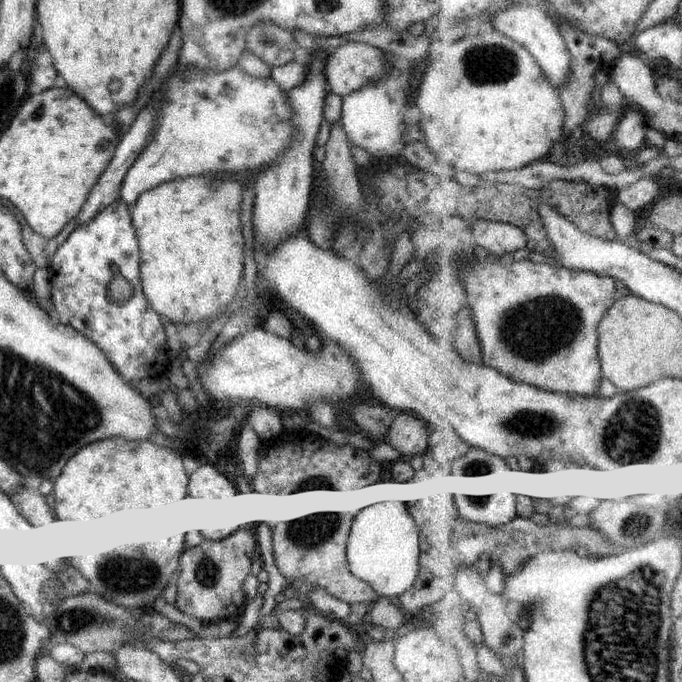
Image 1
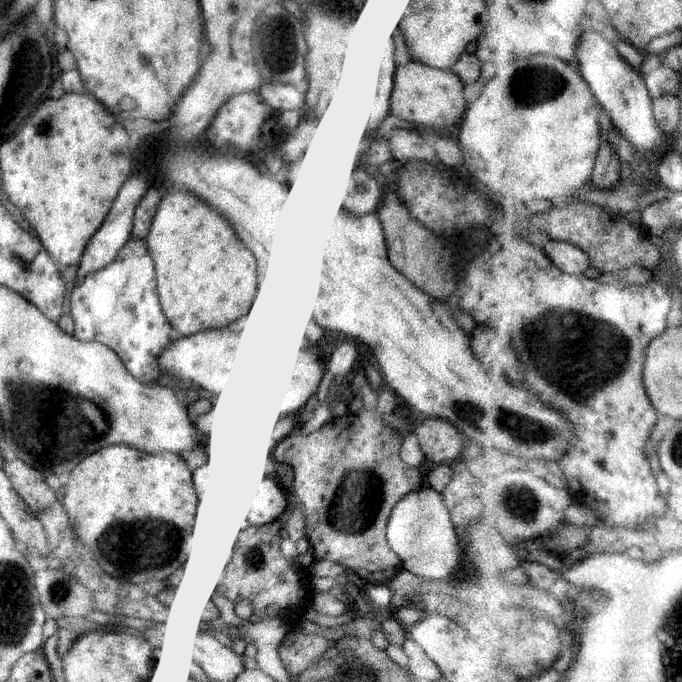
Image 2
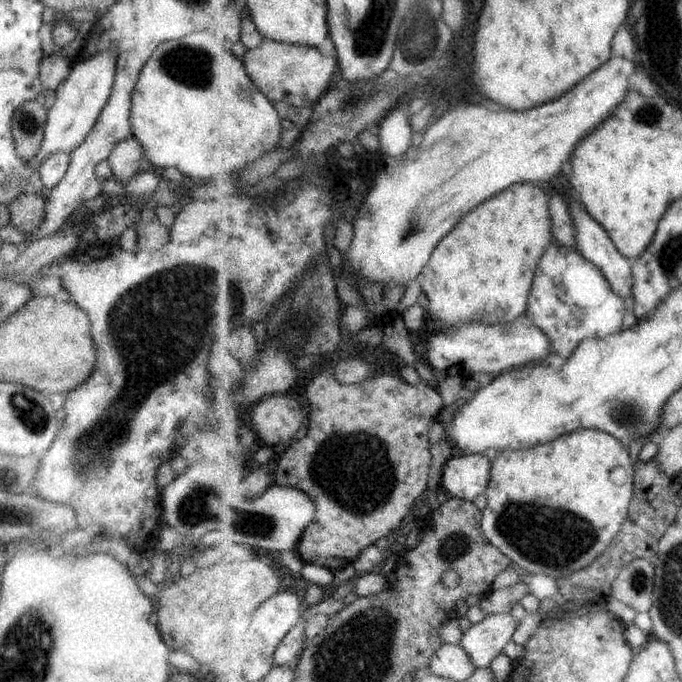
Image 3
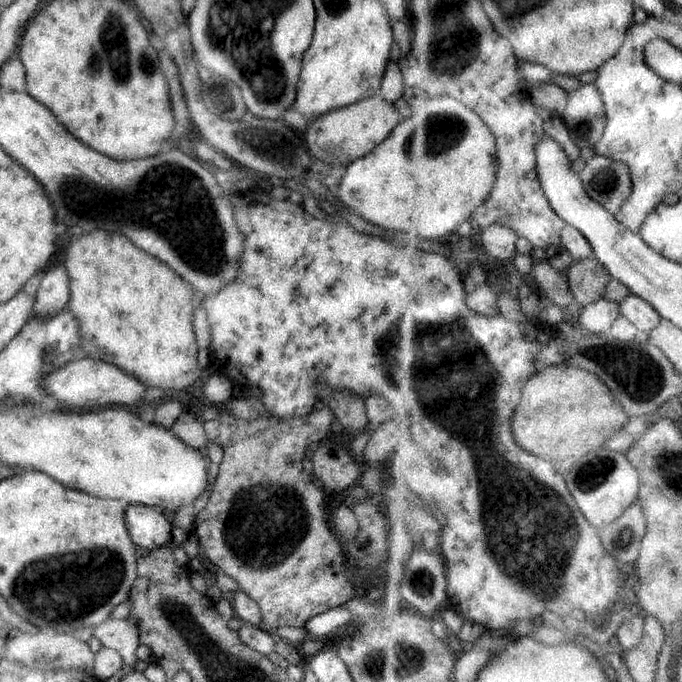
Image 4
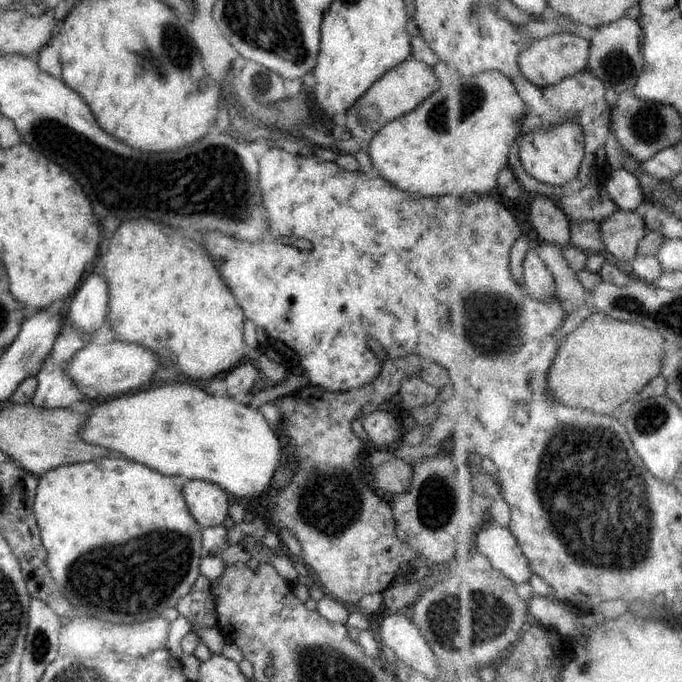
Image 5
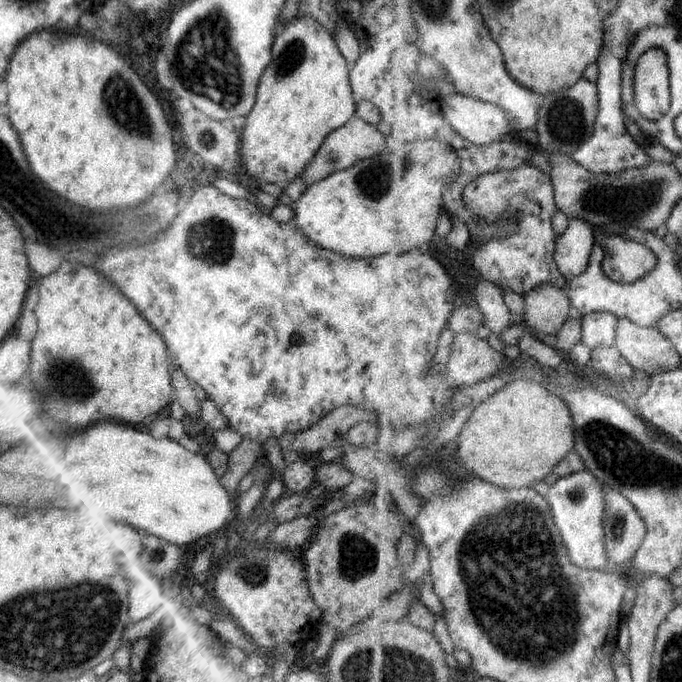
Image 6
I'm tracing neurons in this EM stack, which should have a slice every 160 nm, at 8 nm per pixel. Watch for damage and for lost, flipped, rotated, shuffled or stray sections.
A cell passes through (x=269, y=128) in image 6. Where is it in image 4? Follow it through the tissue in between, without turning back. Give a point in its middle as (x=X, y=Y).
(x=351, y=42)

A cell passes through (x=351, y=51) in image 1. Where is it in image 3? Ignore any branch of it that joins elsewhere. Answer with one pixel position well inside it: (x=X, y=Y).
(x=297, y=75)

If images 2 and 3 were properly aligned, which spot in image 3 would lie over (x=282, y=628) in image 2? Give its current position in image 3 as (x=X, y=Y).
(x=429, y=601)

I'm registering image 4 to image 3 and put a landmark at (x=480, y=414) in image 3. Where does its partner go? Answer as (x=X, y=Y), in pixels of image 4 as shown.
(x=143, y=458)

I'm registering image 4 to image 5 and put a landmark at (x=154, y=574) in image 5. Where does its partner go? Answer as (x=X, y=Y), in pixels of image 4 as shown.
(x=83, y=593)

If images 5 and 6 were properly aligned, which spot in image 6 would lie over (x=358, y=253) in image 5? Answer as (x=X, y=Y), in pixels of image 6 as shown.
(x=293, y=304)

